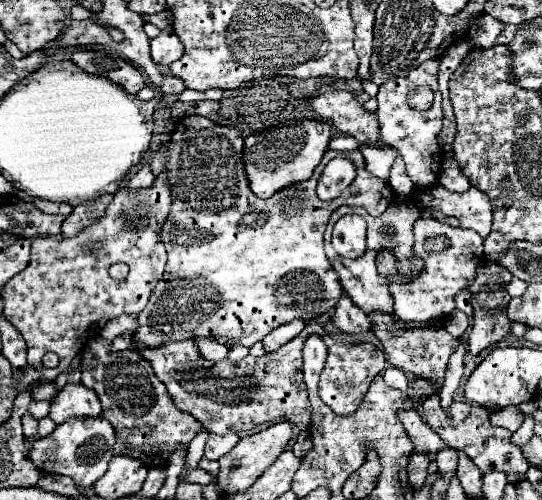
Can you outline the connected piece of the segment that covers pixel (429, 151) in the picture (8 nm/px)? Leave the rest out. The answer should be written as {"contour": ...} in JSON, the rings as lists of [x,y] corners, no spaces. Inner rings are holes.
{"contour":[[[431,58],[423,62],[419,68],[411,70],[409,76],[405,78],[387,80],[385,84],[381,84],[377,92],[377,102],[379,102],[377,118],[381,126],[381,138],[385,144],[393,146],[403,156],[407,166],[407,176],[413,180],[415,188],[427,188],[435,184],[441,168],[441,146],[437,142],[437,136],[443,126],[443,110],[441,110],[441,92],[437,84],[437,74],[439,74],[439,58]],[[419,86],[429,86],[435,92],[435,102],[425,112],[413,110],[407,104],[407,92]]]}

